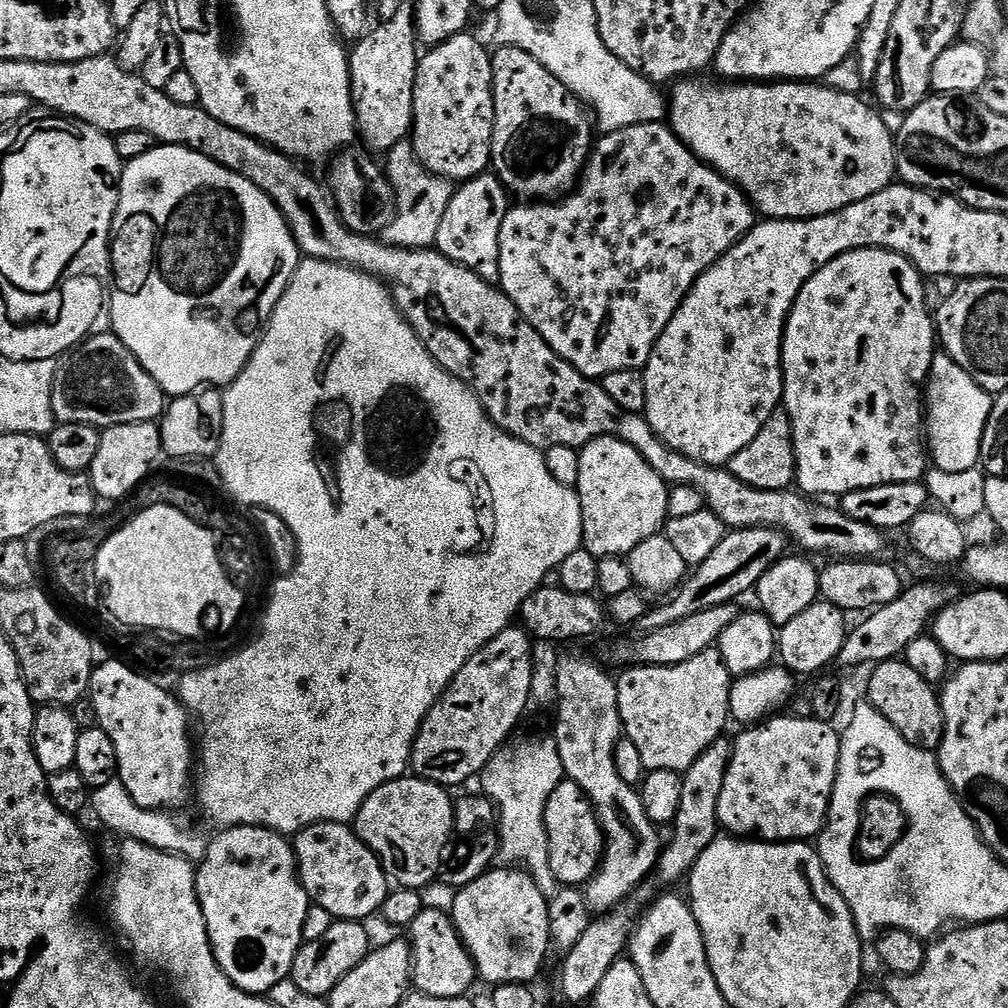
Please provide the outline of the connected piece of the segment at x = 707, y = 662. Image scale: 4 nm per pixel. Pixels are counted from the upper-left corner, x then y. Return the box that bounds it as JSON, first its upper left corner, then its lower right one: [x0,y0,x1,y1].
[616,647,734,773]

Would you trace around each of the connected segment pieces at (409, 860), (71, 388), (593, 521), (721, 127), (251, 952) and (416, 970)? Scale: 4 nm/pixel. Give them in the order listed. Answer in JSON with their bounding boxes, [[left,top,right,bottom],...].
[[356,774,456,890],[52,331,166,428],[576,436,669,557],[670,78,897,220],[196,826,310,994],[410,906,477,998]]

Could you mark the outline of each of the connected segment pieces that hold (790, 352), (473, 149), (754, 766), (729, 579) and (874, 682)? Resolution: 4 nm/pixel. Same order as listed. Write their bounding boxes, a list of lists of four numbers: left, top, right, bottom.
[[782,248,938,498],[410,34,494,182],[718,716,840,842],[639,528,786,632],[867,659,944,750]]

